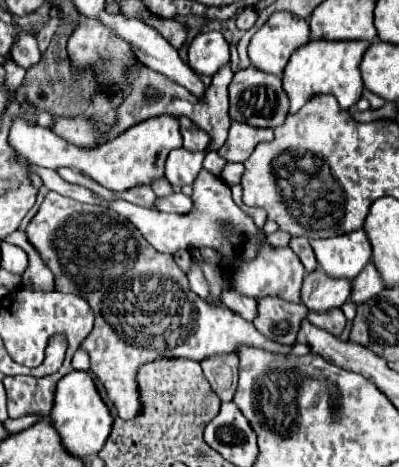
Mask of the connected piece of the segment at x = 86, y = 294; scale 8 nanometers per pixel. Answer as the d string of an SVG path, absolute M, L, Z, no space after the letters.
M50 191L26 227L26 237L56 275L56 291L76 293L90 303L96 315L94 329L80 347L90 355L90 373L104 385L112 407L122 419L132 419L140 411L136 369L152 359L186 357L202 361L212 355L236 353L238 347L258 347L278 355L292 353L292 347L274 343L272 339L264 337L252 323L238 319L238 315L234 315L234 311L228 307L208 305L204 299L194 295L194 291L190 291L186 273L178 267L174 257L150 247L150 243L146 243L140 231L126 217L110 209L78 203Z

